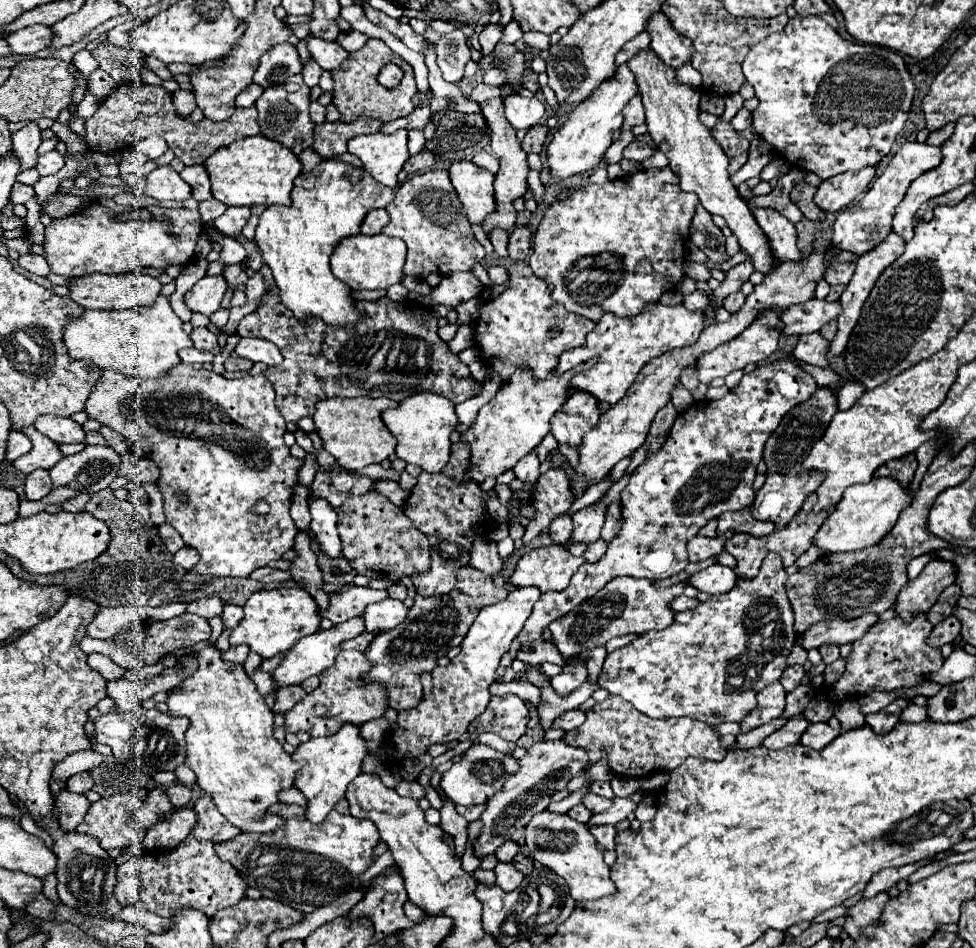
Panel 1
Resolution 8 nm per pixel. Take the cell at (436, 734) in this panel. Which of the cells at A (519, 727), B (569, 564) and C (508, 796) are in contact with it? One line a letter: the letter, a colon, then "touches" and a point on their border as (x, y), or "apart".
A: touches (480, 713)
B: touches (527, 586)
C: apart

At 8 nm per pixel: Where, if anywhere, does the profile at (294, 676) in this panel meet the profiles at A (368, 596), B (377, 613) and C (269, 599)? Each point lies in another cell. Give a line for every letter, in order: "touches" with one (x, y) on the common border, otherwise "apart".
A: touches (347, 619)
B: touches (363, 622)
C: touches (300, 639)

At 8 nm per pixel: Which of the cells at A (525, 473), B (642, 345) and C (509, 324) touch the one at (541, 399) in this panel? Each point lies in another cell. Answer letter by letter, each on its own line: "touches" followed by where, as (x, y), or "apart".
A: touches (521, 458)
B: touches (561, 372)
C: touches (528, 370)

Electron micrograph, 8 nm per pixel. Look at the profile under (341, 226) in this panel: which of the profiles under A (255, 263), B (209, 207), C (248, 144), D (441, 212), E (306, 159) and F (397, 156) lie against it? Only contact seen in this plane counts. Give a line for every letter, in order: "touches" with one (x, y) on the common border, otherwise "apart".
A: touches (258, 250)
B: apart
C: touches (289, 195)
D: touches (392, 199)
E: touches (312, 169)
F: touches (376, 179)

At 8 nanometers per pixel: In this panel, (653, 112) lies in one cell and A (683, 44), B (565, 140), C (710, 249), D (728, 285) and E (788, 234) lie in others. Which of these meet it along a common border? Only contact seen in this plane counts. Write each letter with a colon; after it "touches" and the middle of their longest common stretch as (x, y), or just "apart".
A: touches (661, 58)
B: touches (634, 76)
C: touches (705, 208)
D: touches (752, 263)
E: touches (765, 237)

